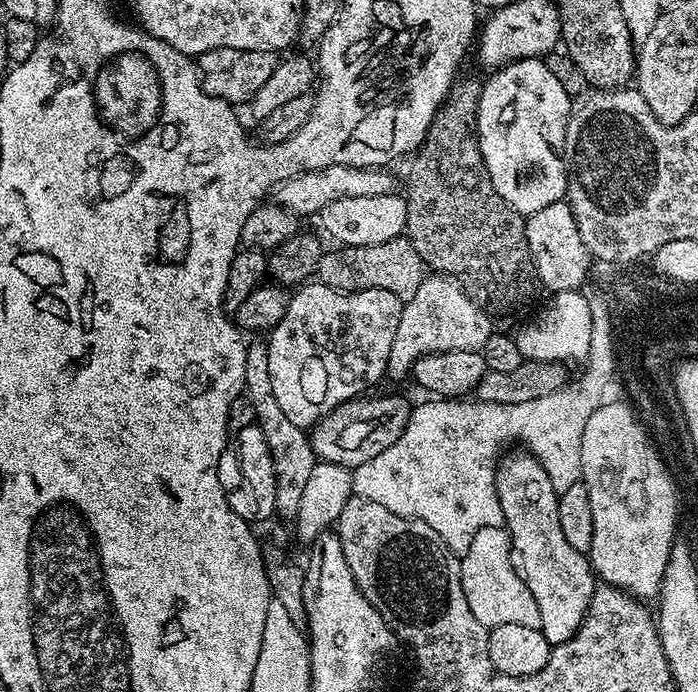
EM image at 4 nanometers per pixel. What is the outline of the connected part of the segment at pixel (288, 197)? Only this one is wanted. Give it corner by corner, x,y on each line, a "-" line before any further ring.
335,164
322,170
303,172
293,180
287,180
275,189
274,200
277,205
292,209
297,218
304,218
315,217
326,206
330,206
330,202
338,202
338,198
378,198
393,195
396,191
395,178
383,167
365,168
352,164

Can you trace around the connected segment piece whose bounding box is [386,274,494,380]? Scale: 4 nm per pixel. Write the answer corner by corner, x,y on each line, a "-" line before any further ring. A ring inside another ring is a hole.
443,274
425,275
422,286
414,293
414,298
403,301
402,318
398,318
398,330
390,345
390,358
386,362
389,377
400,380
411,373
414,362
431,352
450,350
481,351
494,331
489,313
475,300
469,298
460,283

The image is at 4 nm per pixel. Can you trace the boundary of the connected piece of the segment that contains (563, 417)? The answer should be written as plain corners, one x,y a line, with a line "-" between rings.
601,327
592,329
592,351
584,366
584,377
577,384
571,383
544,398
517,405
500,405
498,402
468,404
472,402
464,398
428,398
425,404
417,403
410,414
410,422
406,422
406,430
402,430
402,438
398,438
394,446
382,450
378,458
362,462
362,466
352,472
353,493
370,502
378,502
399,516
426,522
426,526
442,538
451,552
462,554
470,546
473,532
483,528
499,528
504,524
502,506
496,493
496,469
505,451
504,444
512,444
515,440
525,444
528,447
525,449
539,462
542,470
546,470
557,493
581,483
582,430
586,430
586,422
592,411
599,408
605,399
604,387
618,372
616,356
612,353
612,336
607,332
607,327

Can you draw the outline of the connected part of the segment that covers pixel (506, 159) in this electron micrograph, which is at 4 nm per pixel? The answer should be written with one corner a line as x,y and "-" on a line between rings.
540,58
516,60
489,76
492,77
483,81
481,98
478,100
476,140
490,174
490,182
494,182
494,190
498,190
504,201
521,214
531,214
564,200
568,195
568,166
562,149
568,129
568,117
574,111
573,97
562,90
561,84
554,79
554,74
550,74

